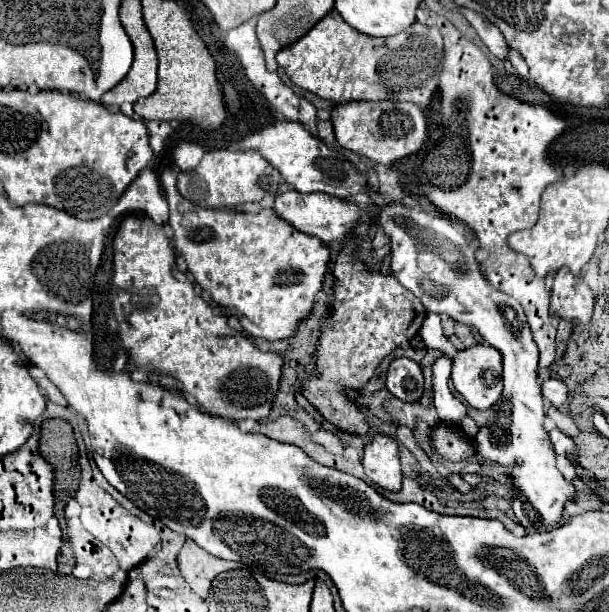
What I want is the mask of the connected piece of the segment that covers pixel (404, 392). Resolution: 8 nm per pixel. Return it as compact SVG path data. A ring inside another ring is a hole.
M394 358L388 366L386 388L402 402L416 402L424 392L424 378L420 366L410 358Z

